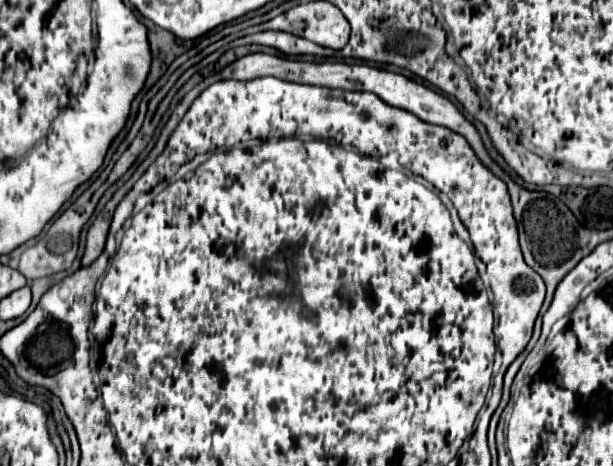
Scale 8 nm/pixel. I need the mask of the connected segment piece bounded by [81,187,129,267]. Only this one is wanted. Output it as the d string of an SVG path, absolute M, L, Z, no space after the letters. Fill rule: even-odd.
M123 187L119 191L115 191L115 195L107 201L105 209L95 217L95 221L91 223L89 231L87 231L87 241L85 241L85 253L81 257L81 267L91 265L103 251L105 245L105 237L107 237L107 229L109 229L109 221L111 221L111 213L115 209L115 205L119 203L119 199L125 195L129 187Z

